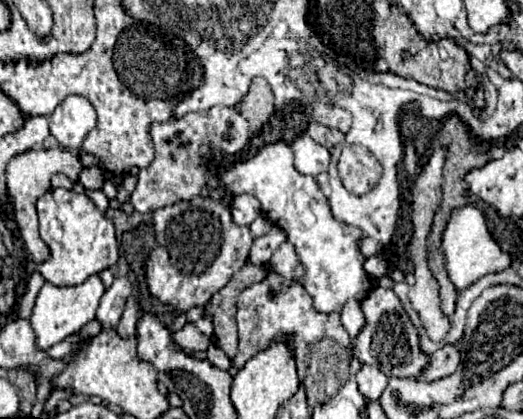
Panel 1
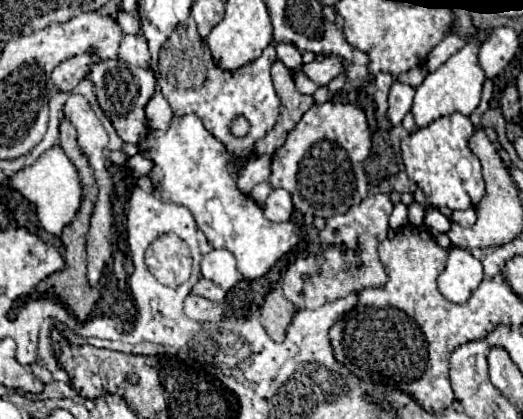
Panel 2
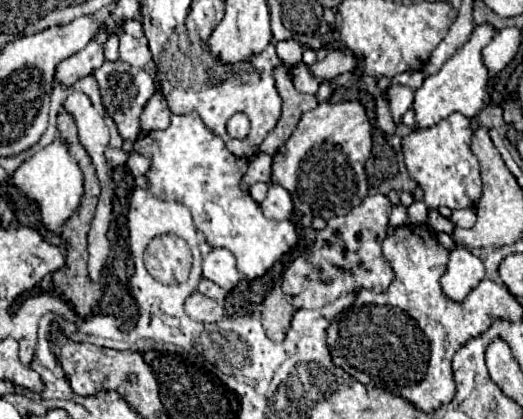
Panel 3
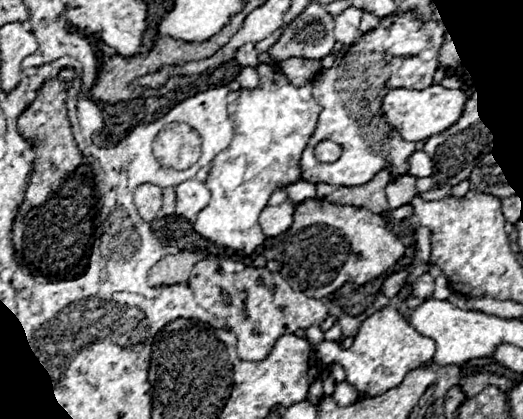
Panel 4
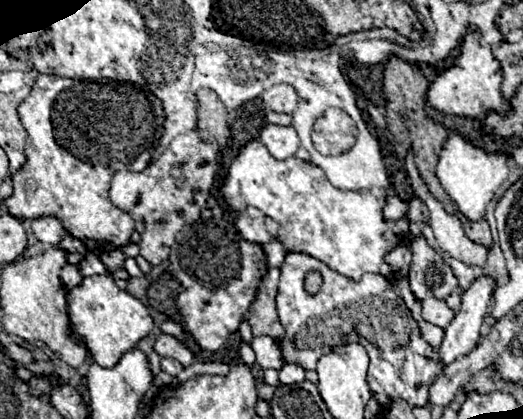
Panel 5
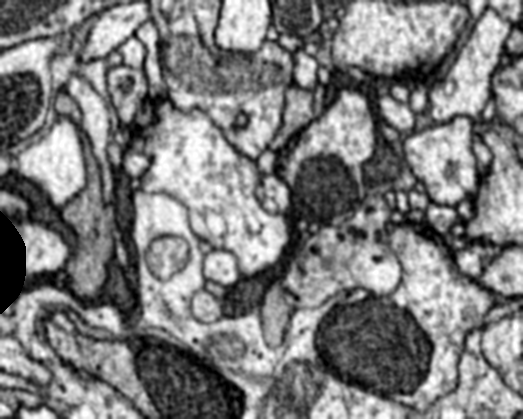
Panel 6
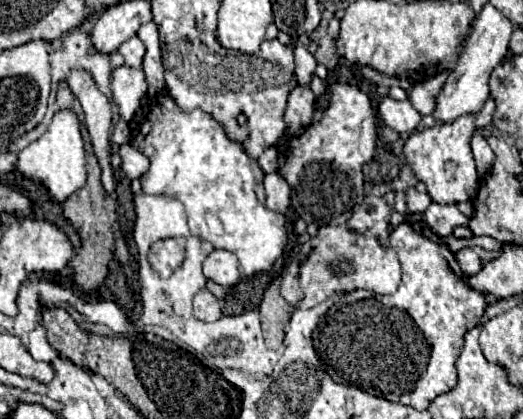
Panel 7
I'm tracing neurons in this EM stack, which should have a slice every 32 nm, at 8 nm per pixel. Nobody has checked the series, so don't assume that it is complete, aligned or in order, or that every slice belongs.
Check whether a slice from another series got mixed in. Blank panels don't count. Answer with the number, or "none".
none

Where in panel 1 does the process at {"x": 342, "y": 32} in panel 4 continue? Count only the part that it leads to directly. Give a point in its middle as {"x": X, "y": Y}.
{"x": 371, "y": 382}

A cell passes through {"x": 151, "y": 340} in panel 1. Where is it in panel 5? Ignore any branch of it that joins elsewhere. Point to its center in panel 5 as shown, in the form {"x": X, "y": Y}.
{"x": 300, "y": 410}

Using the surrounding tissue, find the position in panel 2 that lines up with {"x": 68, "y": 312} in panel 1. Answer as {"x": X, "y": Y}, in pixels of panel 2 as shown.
{"x": 443, "y": 87}

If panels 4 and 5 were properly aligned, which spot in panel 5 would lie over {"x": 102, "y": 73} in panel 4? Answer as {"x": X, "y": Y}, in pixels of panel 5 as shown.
{"x": 413, "y": 64}

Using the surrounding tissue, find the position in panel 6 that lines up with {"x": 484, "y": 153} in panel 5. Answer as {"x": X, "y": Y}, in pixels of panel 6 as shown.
{"x": 33, "y": 185}

